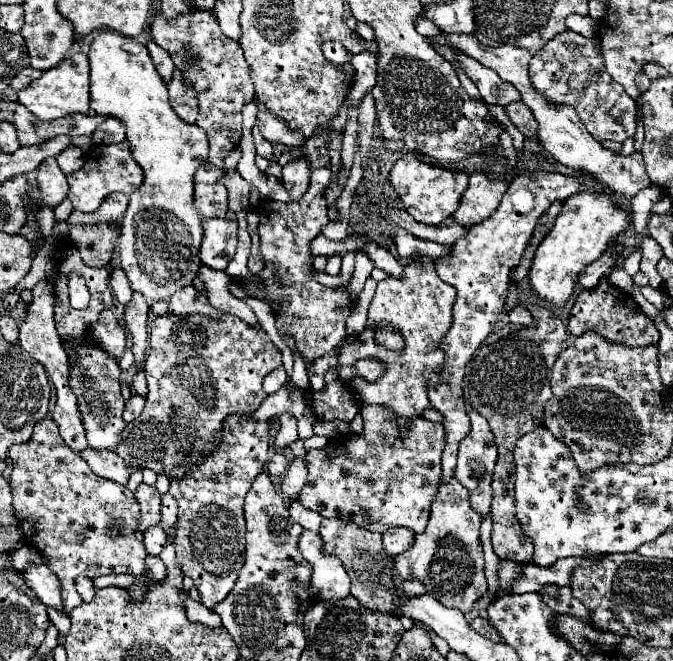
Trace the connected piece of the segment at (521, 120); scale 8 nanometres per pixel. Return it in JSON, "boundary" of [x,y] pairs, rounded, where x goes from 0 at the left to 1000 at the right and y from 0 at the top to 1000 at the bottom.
{"boundary":[[[777,153],[750,159],[750,168],[753,168],[753,174],[759,177],[762,189],[765,189],[780,207],[798,204],[798,183],[795,183],[792,171],[786,168],[786,162],[783,162]]]}

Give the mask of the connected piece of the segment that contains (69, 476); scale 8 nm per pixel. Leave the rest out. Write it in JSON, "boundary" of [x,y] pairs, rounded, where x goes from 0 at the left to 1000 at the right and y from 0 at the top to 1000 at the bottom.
{"boundary":[[[64,634],[61,640],[55,640],[43,667],[13,676],[13,691],[19,691],[19,713],[13,725],[19,740],[19,782],[37,812],[37,825],[64,837],[70,858],[91,876],[97,927],[117,915],[117,897],[108,885],[114,870],[126,870],[135,876],[159,867],[195,870],[204,876],[215,873],[218,834],[212,825],[212,806],[201,803],[207,791],[204,755],[189,737],[147,722],[135,713],[126,694],[108,688],[108,682],[97,676],[88,646],[79,634]]]}

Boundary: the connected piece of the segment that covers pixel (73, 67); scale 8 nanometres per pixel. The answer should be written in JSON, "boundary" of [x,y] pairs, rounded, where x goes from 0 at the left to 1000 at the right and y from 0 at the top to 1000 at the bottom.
{"boundary":[[[111,80],[103,89],[94,89],[85,101],[64,107],[64,113],[31,135],[28,156],[37,159],[49,174],[55,174],[61,183],[88,180],[105,171],[129,171],[132,168],[132,89],[126,80]]]}

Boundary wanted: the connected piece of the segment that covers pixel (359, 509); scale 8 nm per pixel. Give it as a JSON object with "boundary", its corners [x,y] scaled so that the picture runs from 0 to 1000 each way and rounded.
{"boundary":[[[536,616],[536,628],[542,637],[536,658],[510,655],[489,664],[480,679],[456,682],[453,700],[459,719],[444,758],[480,782],[525,788],[560,806],[578,797],[608,797],[617,806],[632,803],[637,767],[655,731],[658,643],[614,634],[608,640],[608,658],[584,658],[584,646],[578,646],[578,634],[572,634],[566,616]]]}

